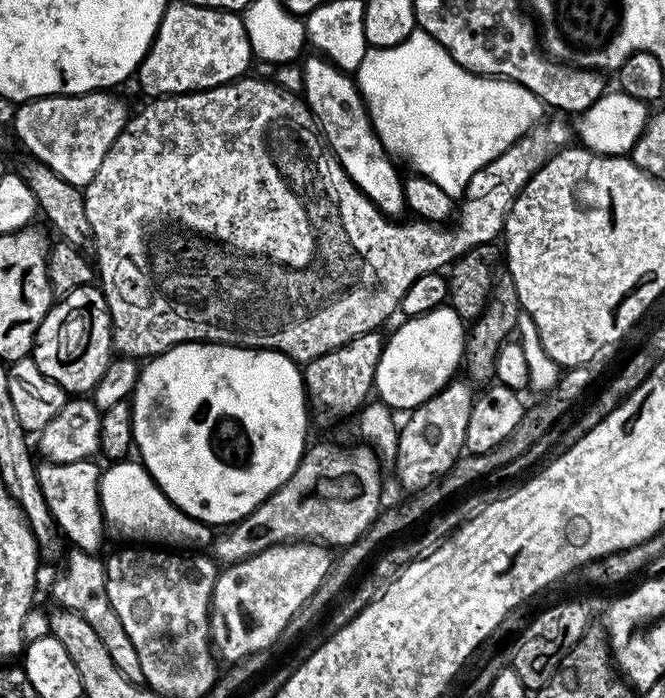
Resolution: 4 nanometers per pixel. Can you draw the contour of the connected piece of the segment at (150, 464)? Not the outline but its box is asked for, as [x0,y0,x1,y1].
[130,342,310,526]

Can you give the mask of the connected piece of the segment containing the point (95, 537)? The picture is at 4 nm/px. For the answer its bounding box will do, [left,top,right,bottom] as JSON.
[36,458,106,553]

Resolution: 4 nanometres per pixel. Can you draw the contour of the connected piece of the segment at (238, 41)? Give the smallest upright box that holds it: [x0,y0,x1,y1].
[138,2,254,98]

